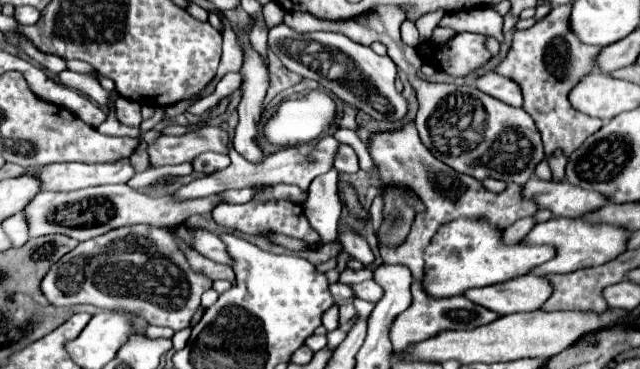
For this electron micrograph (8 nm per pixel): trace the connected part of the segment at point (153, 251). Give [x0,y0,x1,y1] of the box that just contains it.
[39,225,213,331]

